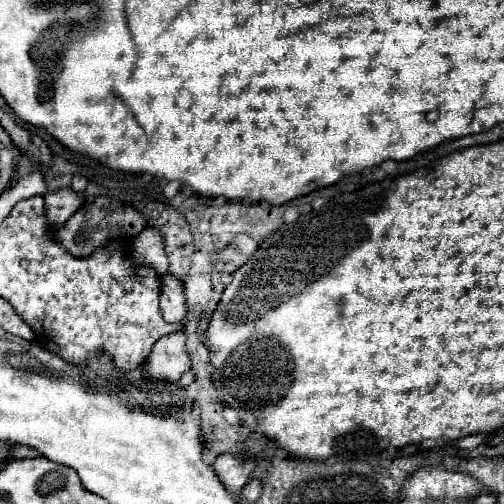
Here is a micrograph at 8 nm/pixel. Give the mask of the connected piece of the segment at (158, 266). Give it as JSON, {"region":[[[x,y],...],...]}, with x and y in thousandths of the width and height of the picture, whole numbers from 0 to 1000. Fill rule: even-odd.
{"region":[[[292,450],[284,454],[260,482],[264,494],[264,514],[272,526],[296,526],[300,534],[308,534],[315,546],[327,546],[335,534],[335,514],[327,502],[327,486],[323,486],[323,470],[315,466],[319,458],[312,458],[308,450]]]}

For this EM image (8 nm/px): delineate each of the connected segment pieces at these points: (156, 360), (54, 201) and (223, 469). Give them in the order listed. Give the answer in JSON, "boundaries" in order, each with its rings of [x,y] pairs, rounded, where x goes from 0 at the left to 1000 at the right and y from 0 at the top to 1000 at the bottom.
{"boundaries":[[[[351,657],[319,669],[300,704],[288,716],[288,744],[304,744],[304,752],[323,752],[323,756],[355,756],[367,736],[379,732],[379,712],[371,700],[371,665]]],[[[141,371],[89,383],[89,415],[105,462],[161,411],[161,403],[165,403],[165,383],[149,383]]],[[[442,899],[423,919],[423,931],[431,935],[438,958],[446,962],[446,970],[454,978],[474,978],[482,970],[482,962],[498,946],[502,927],[506,927],[506,907],[502,903]]]]}

